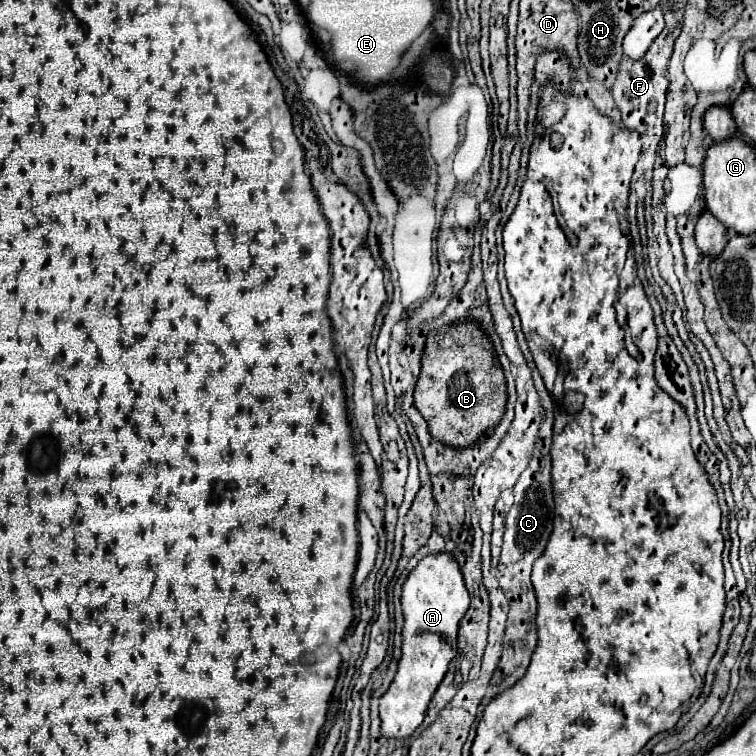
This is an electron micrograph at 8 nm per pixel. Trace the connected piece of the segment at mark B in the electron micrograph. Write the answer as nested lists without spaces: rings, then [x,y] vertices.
[[[466,320],[452,326],[442,326],[440,330],[428,334],[422,358],[422,372],[414,388],[414,406],[424,416],[434,440],[442,440],[442,444],[450,444],[450,448],[470,448],[478,444],[482,436],[488,436],[492,428],[500,424],[506,412],[506,400],[506,378],[498,362],[498,354],[476,322]]]

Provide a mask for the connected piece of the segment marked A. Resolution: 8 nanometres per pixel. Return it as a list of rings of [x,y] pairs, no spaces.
[[[450,554],[426,556],[402,586],[402,656],[396,676],[380,696],[380,734],[386,740],[408,738],[424,720],[426,708],[442,682],[456,650],[448,642],[456,642],[458,624],[470,604],[458,562]]]

